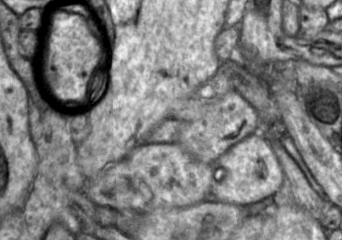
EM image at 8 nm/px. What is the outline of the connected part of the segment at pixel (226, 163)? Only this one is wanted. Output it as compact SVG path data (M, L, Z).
M257 131L230 147L214 164L215 169L220 167L225 171L220 180L213 176L210 190L210 198L220 202L249 206L261 200L271 200L284 180L281 164L273 149Z

